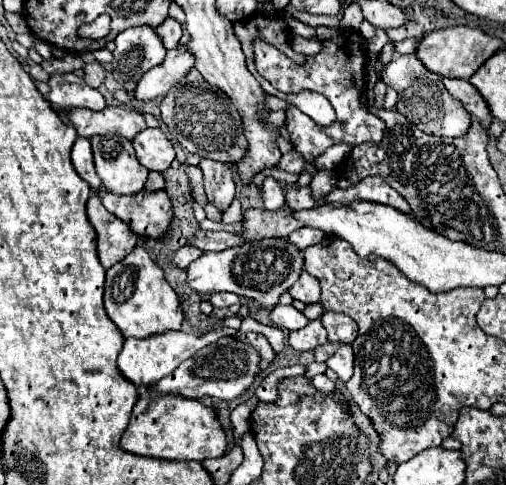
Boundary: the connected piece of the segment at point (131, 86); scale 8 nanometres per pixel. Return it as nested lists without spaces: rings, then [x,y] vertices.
[[[133,28],[125,30],[115,38],[113,52],[113,78],[133,94],[139,78],[153,66],[159,66],[165,58],[165,46],[157,38],[155,30]]]

